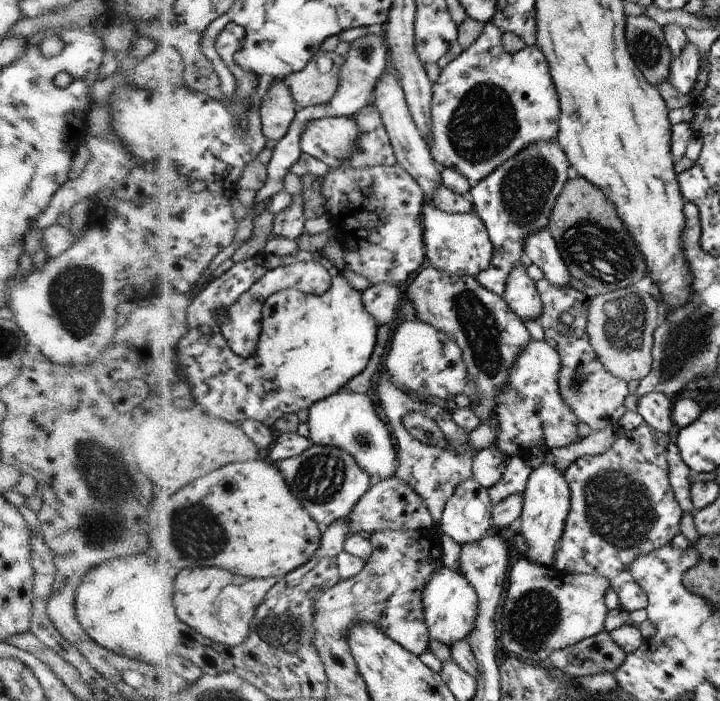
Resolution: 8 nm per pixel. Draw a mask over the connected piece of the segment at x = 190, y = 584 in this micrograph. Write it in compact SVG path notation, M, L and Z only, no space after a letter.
M220 567L177 571L176 610L178 616L204 636L228 646L242 646L252 630L256 613L280 578L253 579Z

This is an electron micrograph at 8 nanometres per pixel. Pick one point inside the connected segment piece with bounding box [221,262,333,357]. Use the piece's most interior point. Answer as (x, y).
(244, 328)

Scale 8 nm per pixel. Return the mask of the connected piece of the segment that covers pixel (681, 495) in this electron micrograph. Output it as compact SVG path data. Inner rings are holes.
M676 431L670 432L670 444L668 444L668 470L670 470L670 486L674 490L674 496L680 502L684 512L694 514L694 500L691 498L690 473L691 468L684 462L675 438Z

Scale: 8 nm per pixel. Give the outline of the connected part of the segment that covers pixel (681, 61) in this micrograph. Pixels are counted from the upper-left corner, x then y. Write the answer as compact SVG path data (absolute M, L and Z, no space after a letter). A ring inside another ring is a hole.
M692 42L686 44L686 48L672 60L672 74L668 76L670 84L680 94L688 94L694 84L696 84L696 76L698 76L698 66L700 66L700 58L696 54L698 46Z

